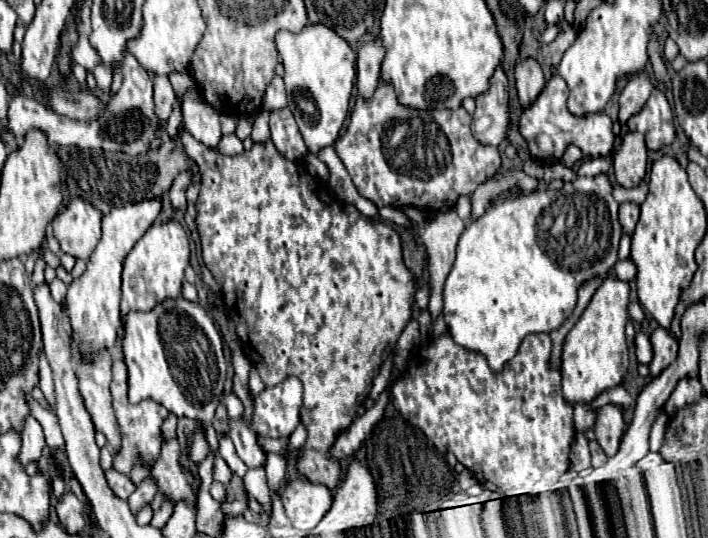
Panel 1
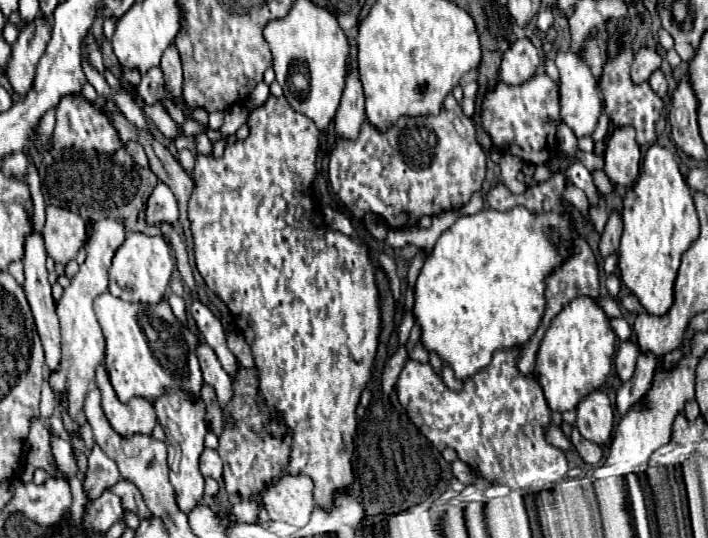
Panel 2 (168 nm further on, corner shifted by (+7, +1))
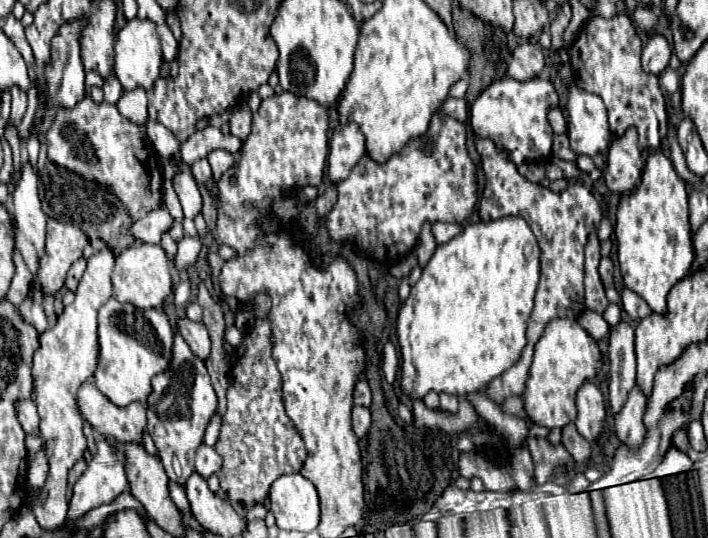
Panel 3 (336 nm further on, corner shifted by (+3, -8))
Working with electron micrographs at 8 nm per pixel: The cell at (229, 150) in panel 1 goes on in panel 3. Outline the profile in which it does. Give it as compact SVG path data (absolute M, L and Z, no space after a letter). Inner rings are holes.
M207 158L193 162L193 164L189 166L189 170L191 170L191 174L193 174L193 178L195 178L197 184L207 186L207 182L209 182L209 178L211 178L211 166L209 166Z

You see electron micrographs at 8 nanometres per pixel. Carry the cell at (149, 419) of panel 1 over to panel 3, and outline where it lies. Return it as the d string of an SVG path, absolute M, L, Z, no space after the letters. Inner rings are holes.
M85 382L77 392L77 406L81 406L81 416L99 436L117 442L141 442L147 426L145 404L131 402L129 406L119 408L103 396L93 382Z

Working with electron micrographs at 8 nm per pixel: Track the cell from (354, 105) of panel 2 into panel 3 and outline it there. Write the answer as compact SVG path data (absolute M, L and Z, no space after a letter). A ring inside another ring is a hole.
M349 122L335 128L329 148L331 150L327 156L327 178L331 184L337 184L349 176L351 168L365 154L365 138L359 132L357 124Z

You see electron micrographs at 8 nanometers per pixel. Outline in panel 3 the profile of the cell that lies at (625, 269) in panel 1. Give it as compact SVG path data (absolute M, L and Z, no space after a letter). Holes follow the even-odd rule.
M609 304L609 308L605 310L603 318L605 318L605 322L609 322L609 328L615 328L615 326L619 324L619 320L621 320L621 310L619 310L619 306L617 306L617 304Z

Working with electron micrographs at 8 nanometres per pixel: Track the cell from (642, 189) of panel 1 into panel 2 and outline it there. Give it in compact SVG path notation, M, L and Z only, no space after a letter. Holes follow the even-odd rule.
M595 171L595 173L593 173L593 181L595 181L595 187L597 187L603 195L611 195L611 193L613 193L613 183L609 181L609 177L607 177L603 171Z

